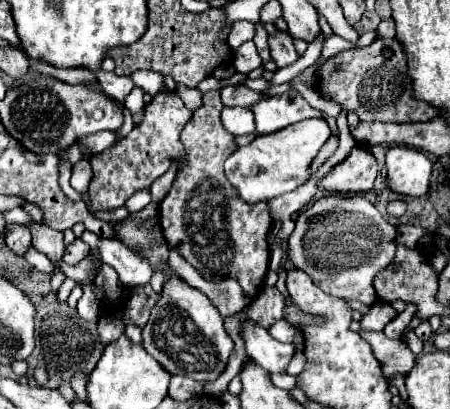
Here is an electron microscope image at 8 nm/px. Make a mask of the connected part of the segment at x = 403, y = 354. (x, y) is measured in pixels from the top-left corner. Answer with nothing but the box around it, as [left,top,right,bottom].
[360,332,414,380]

